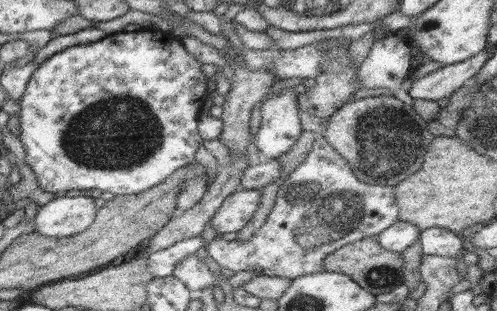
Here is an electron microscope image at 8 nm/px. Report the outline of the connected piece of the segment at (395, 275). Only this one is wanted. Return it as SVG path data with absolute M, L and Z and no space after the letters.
M377 236L364 238L352 245L341 247L338 251L326 256L325 270L344 273L355 279L361 288L374 292L389 292L397 285L404 283L402 255L381 247Z

